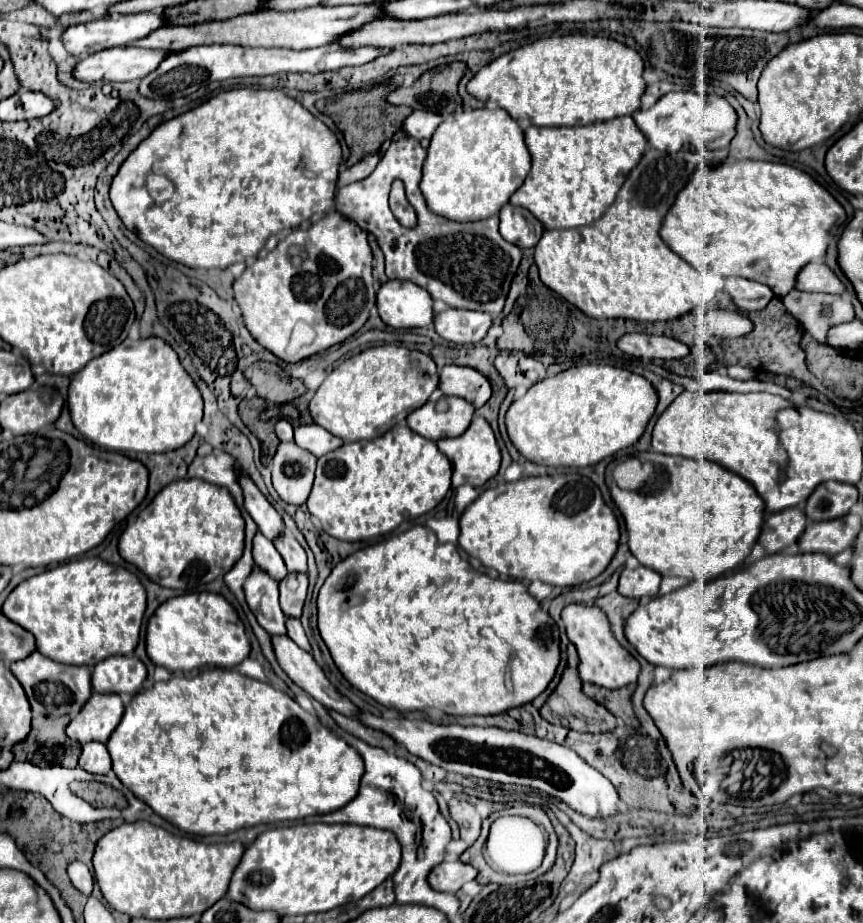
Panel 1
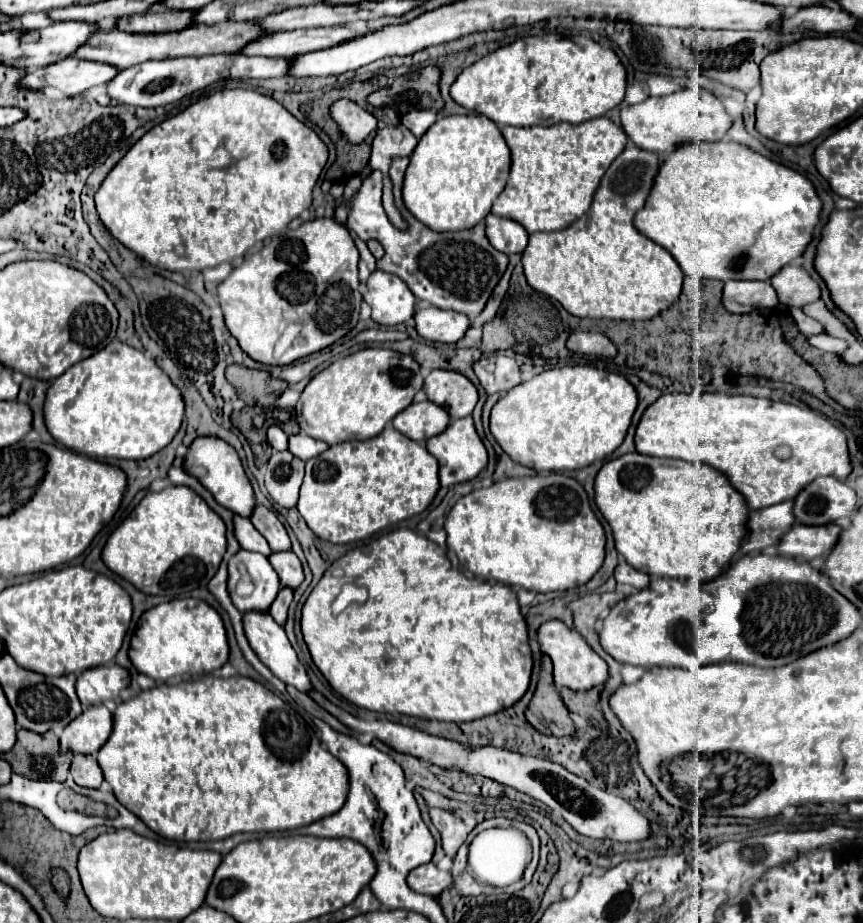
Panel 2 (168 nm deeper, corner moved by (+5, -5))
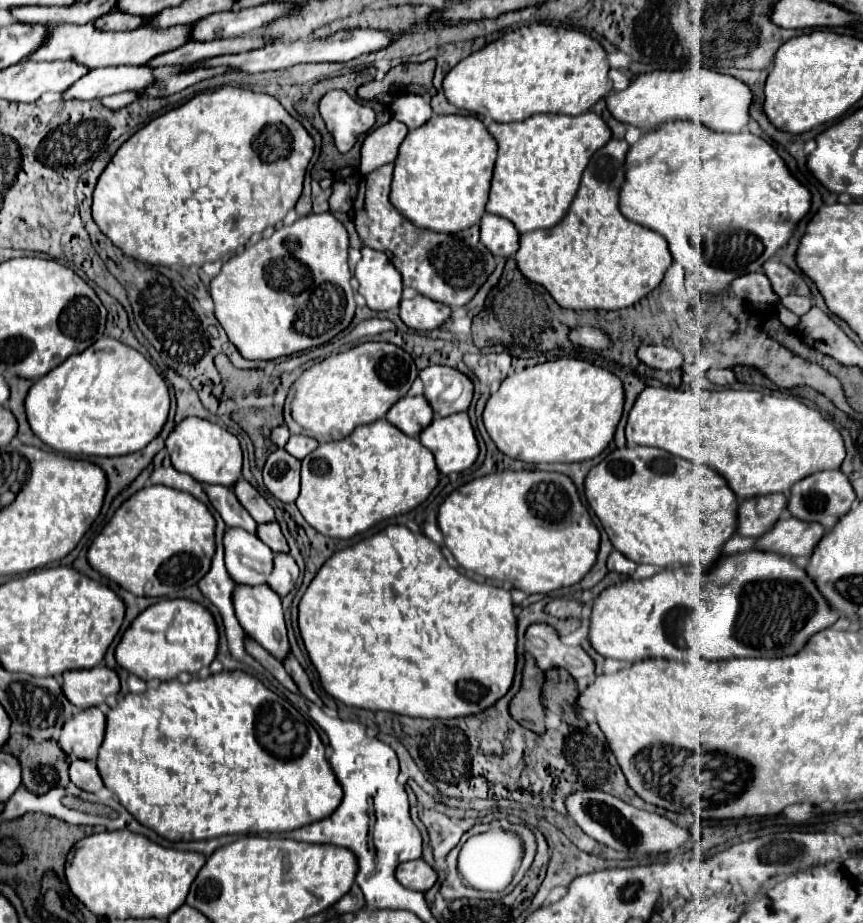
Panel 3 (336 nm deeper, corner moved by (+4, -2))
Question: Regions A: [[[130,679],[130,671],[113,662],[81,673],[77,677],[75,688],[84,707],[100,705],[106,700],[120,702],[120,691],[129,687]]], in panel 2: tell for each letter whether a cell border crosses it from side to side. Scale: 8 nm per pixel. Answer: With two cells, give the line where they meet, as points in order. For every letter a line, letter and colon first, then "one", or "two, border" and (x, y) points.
A: one

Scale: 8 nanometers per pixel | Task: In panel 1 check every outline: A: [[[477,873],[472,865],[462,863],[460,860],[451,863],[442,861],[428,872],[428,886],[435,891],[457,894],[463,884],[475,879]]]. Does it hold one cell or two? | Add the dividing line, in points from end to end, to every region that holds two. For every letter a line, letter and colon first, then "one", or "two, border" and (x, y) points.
A: one

